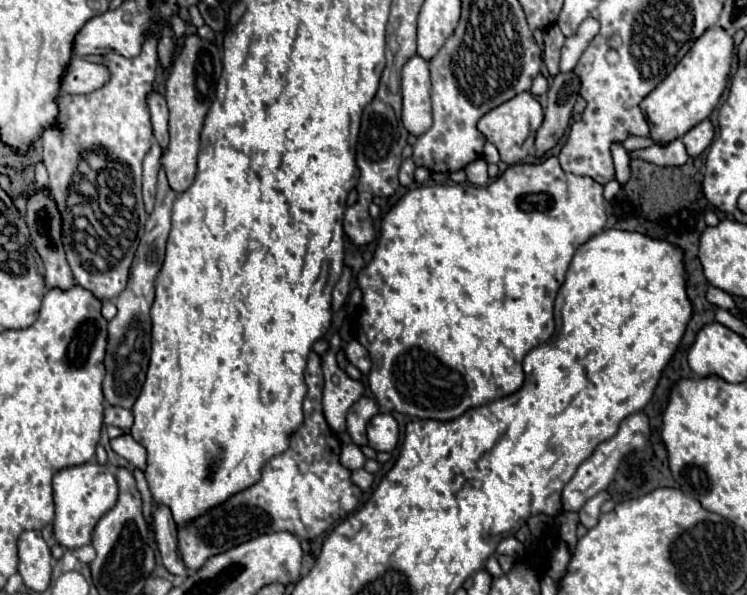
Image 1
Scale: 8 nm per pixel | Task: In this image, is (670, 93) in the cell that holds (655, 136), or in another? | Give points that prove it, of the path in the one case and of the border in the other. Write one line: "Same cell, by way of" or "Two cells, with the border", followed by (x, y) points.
Same cell, by way of (665, 115)

